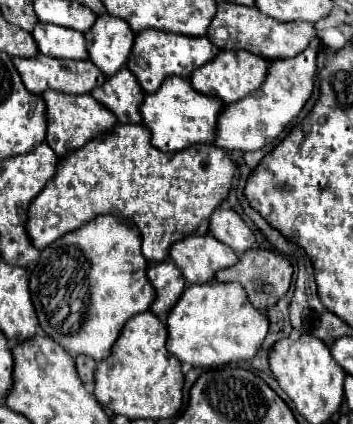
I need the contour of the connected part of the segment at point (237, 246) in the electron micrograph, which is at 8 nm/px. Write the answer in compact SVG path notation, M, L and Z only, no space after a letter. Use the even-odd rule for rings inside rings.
M220 206L218 210L214 210L208 230L216 240L230 246L238 256L256 246L256 238L252 230L232 208Z

